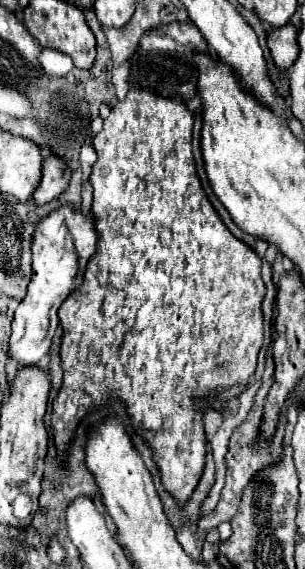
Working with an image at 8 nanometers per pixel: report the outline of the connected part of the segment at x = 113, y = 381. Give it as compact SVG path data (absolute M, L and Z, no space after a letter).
M130 88L126 98L122 102L116 102L114 108L110 110L108 118L104 120L102 132L98 132L94 136L92 144L96 148L98 160L92 166L90 184L94 188L92 214L96 218L96 228L100 232L100 240L98 240L96 254L90 258L90 262L86 266L82 286L78 290L74 290L58 310L58 318L60 318L62 330L64 330L62 348L60 348L64 384L62 384L58 398L52 404L52 422L50 422L52 438L54 438L56 454L58 454L58 464L64 464L78 424L92 410L98 410L100 406L118 398L124 404L124 408L132 420L132 428L146 440L148 448L152 450L152 458L160 470L164 490L168 494L172 494L172 498L178 502L178 506L184 506L186 500L192 496L192 492L202 476L202 470L204 470L204 456L206 456L206 438L204 438L204 422L202 422L204 410L210 408L214 400L218 400L220 392L232 388L234 384L244 388L256 370L256 356L258 356L258 350L264 340L264 318L262 318L260 306L262 306L262 298L266 294L266 286L260 278L262 262L260 262L258 254L226 230L224 222L218 218L216 210L212 208L212 204L208 202L208 198L200 186L200 180L196 176L194 158L192 158L192 148L190 148L192 126L194 126L194 116L180 98L168 100L168 98L156 96L150 90Z

